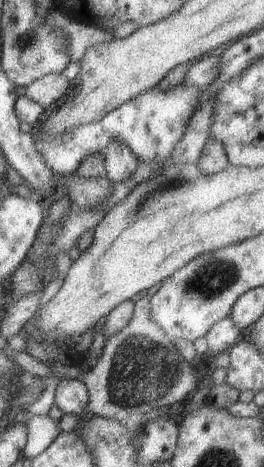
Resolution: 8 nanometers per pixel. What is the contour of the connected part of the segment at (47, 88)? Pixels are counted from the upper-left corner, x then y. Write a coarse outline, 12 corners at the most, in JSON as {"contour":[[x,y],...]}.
{"contour":[[49,73],[28,84],[24,95],[46,109],[69,81]]}

